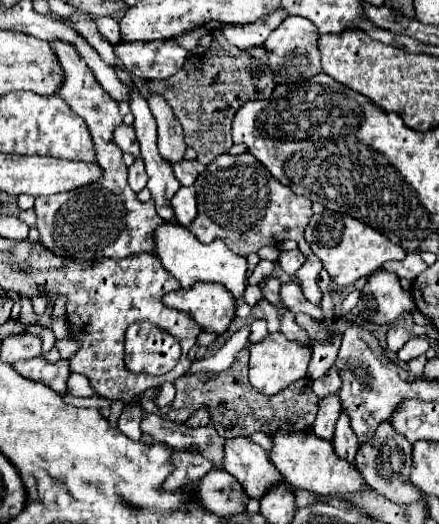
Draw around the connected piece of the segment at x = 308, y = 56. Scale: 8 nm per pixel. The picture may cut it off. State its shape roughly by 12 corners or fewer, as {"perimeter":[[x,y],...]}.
{"perimeter":[[286,16],[264,50],[286,54],[276,84],[320,68],[318,28]]}

